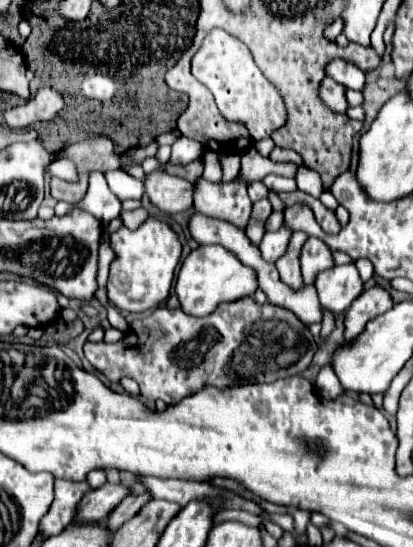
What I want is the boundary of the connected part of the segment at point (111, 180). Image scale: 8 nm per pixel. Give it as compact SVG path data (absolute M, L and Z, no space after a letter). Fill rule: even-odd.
M121 168L113 172L105 172L107 184L121 202L129 199L139 200L143 196L143 182L137 178L131 178Z

